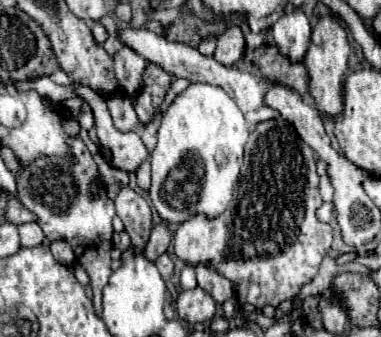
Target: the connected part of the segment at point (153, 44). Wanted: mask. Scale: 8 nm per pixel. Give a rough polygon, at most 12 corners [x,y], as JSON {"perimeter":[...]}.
{"perimeter":[[116,29],[122,45],[174,77],[222,87],[250,125],[276,119],[268,81],[150,29]]}

